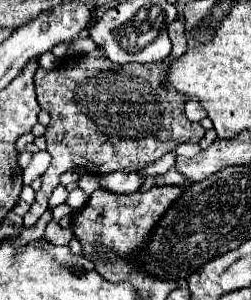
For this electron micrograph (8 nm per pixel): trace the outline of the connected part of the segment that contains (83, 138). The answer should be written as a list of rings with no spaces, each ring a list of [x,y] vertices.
[[[182,20],[172,22],[168,34],[174,48],[162,62],[114,64],[106,58],[104,50],[96,48],[88,56],[72,56],[72,60],[62,62],[54,70],[36,70],[38,104],[52,118],[44,134],[52,164],[42,176],[42,186],[24,216],[24,226],[32,226],[48,210],[48,196],[66,170],[86,168],[96,176],[114,170],[138,170],[172,152],[178,144],[194,144],[204,136],[204,128],[188,122],[184,116],[186,98],[172,88],[162,88],[168,66],[186,52]]]

